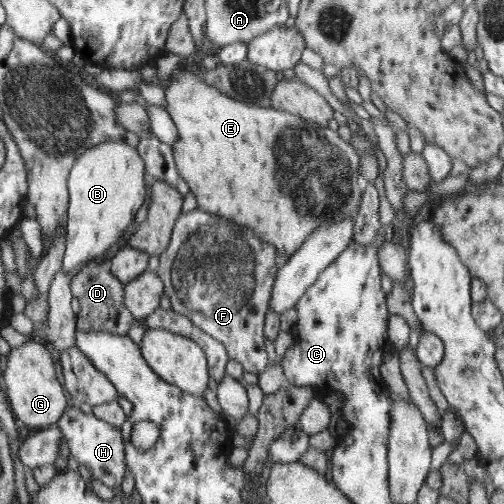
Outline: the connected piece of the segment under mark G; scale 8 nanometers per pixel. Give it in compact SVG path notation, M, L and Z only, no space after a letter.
M36 339L12 349L7 356L6 369L3 371L7 402L16 418L26 424L31 432L57 424L66 410L66 396L56 378L52 357L46 350L46 343L36 344Z

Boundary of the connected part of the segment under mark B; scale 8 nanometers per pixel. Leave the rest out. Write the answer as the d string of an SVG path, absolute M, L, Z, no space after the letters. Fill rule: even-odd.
M114 140L95 145L76 160L74 168L71 169L69 188L70 208L67 209L67 237L61 266L66 273L74 268L82 269L88 260L96 258L100 261L100 256L104 256L104 252L112 244L118 244L118 240L124 234L124 228L130 226L130 222L134 222L136 212L146 202L146 192L148 192L146 182L144 182L143 157L137 147L120 144L120 141Z

